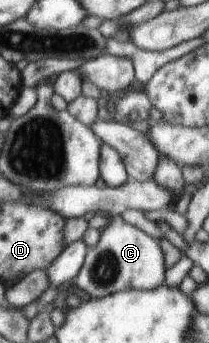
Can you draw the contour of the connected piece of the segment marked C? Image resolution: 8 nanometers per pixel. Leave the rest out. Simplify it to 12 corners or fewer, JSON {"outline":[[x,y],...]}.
{"outline":[[117,215],[67,287],[103,298],[163,285],[163,255]]}

